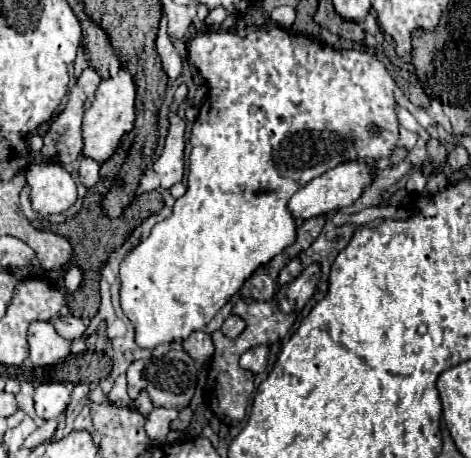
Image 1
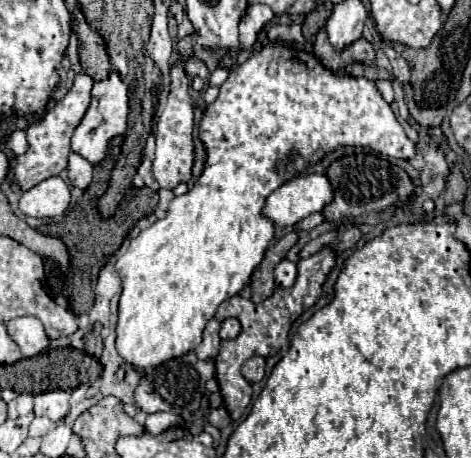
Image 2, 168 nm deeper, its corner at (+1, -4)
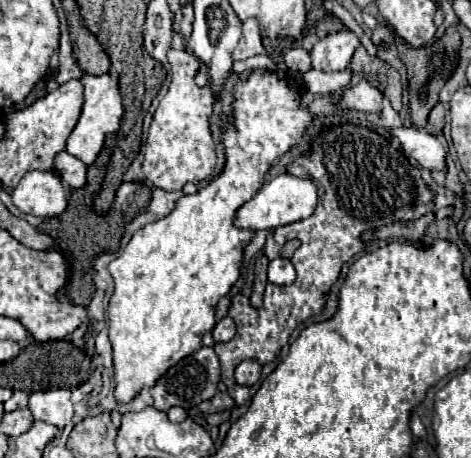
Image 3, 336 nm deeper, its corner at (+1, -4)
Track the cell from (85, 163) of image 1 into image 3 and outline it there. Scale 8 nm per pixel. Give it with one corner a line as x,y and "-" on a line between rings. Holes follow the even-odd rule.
59,152
55,156
55,172
71,188
83,188
87,182
87,166
67,152

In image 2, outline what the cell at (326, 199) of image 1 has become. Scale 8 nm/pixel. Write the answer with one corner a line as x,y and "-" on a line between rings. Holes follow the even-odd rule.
305,174
281,184
263,206
263,216
277,228
295,226
313,212
321,212
333,198
331,184
325,174

